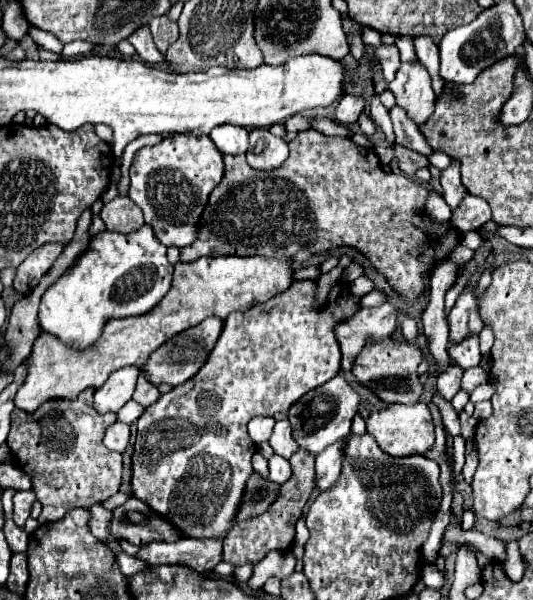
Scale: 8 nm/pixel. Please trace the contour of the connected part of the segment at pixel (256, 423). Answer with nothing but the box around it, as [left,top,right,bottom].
[249,415,275,445]

